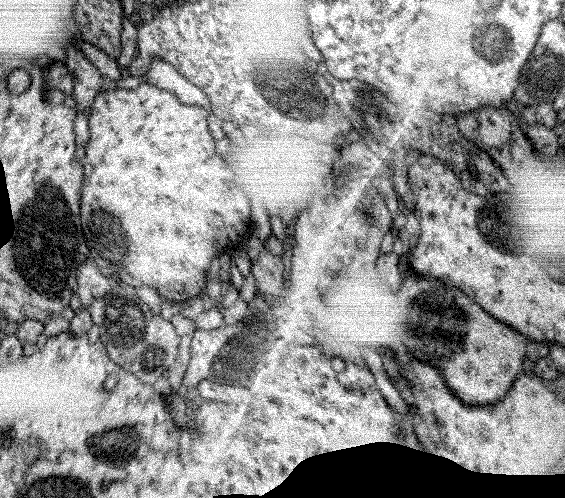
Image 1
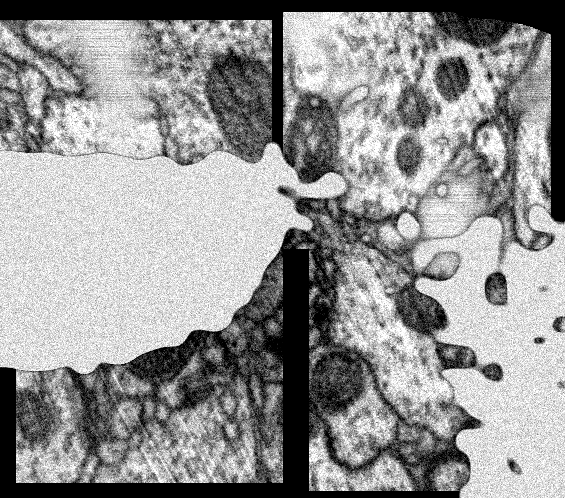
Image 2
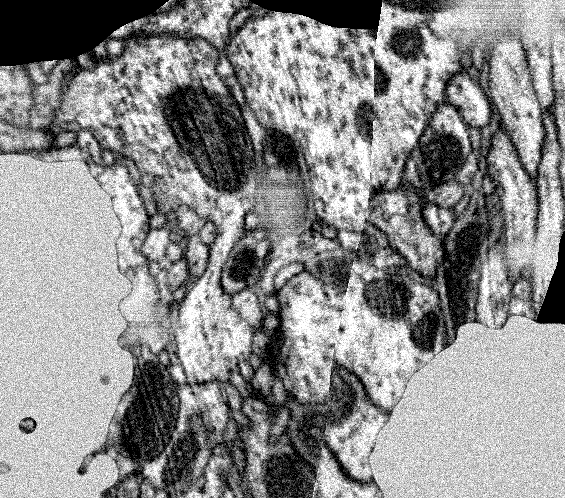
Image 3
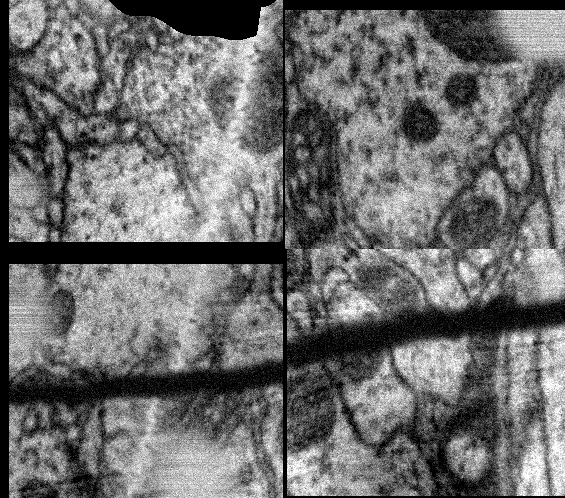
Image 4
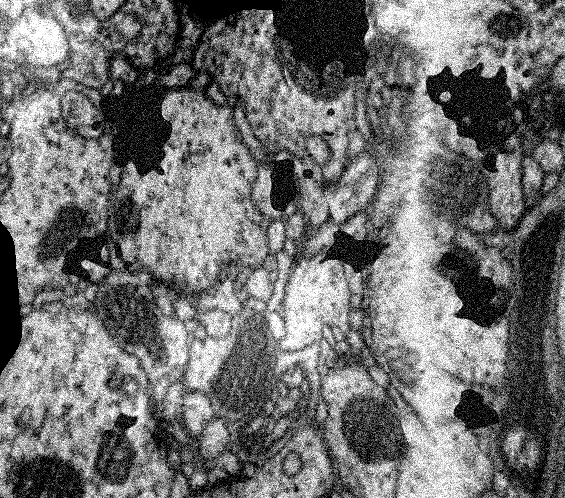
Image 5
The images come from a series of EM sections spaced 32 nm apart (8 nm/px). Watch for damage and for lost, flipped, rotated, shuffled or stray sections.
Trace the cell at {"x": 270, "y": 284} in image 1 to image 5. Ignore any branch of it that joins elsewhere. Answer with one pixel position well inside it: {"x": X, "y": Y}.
{"x": 258, "y": 286}

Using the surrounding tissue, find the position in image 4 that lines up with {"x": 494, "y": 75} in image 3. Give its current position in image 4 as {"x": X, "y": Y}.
{"x": 544, "y": 137}

